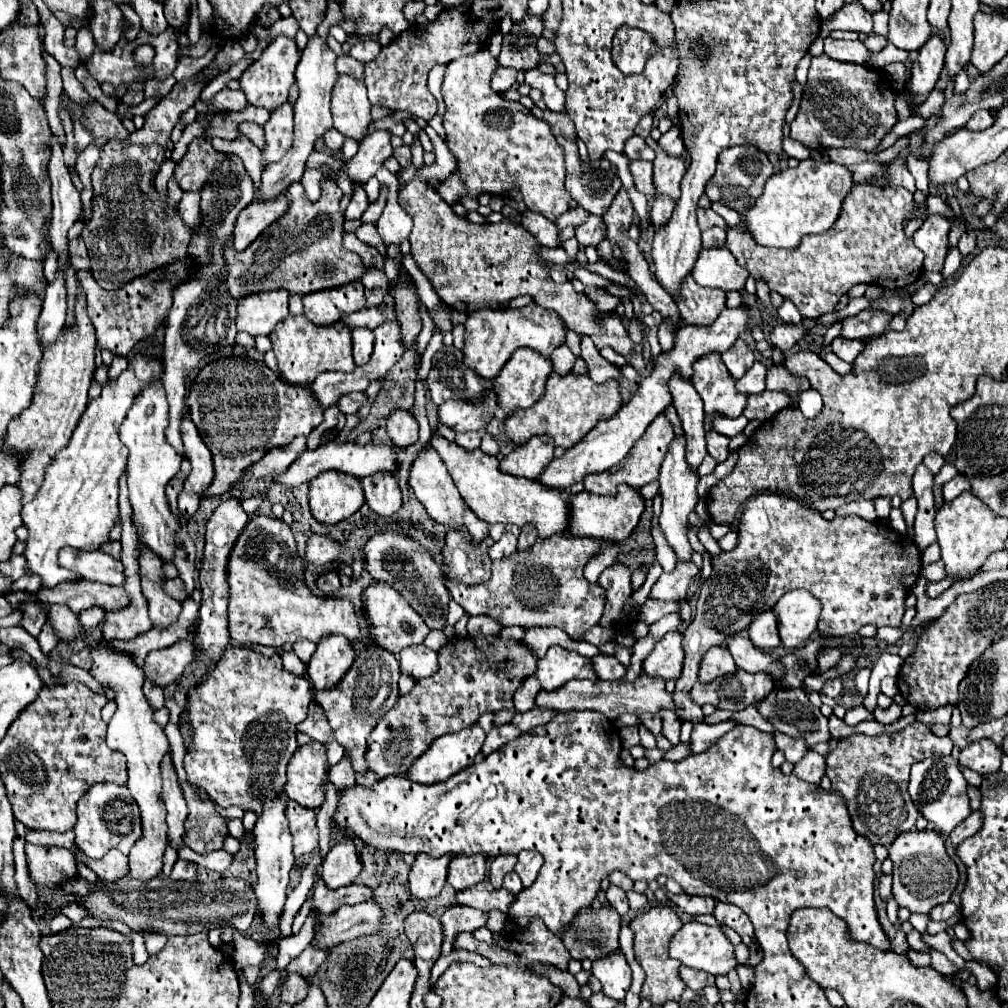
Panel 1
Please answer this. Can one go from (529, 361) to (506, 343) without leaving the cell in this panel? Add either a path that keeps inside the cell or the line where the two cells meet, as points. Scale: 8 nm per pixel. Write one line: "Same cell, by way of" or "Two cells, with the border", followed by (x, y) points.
Two cells, with the border (490, 383), (499, 375), (503, 366), (506, 366), (506, 363), (518, 349), (531, 349), (542, 357), (550, 357)

